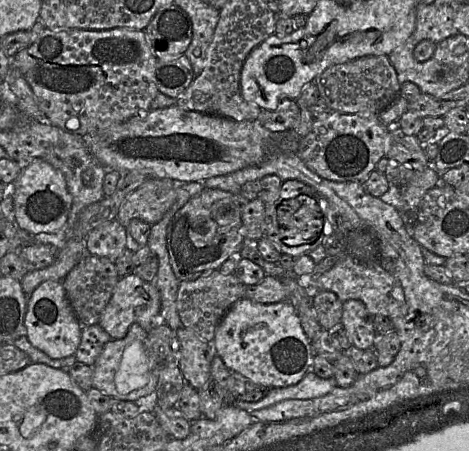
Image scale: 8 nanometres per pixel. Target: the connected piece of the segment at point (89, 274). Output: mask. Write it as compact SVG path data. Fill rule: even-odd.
M85 255L62 280L68 302L82 327L98 324L100 316L120 279L113 260L106 257Z

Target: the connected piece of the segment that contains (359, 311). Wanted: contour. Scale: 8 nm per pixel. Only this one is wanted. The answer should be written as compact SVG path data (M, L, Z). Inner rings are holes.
M350 299L342 304L341 327L352 345L361 350L372 349L376 331L363 302Z

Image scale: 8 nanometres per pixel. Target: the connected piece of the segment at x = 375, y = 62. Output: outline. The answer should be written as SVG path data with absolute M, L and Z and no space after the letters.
M367 55L335 64L318 75L314 83L320 99L323 99L332 111L348 114L378 114L400 94L401 85L387 55Z

